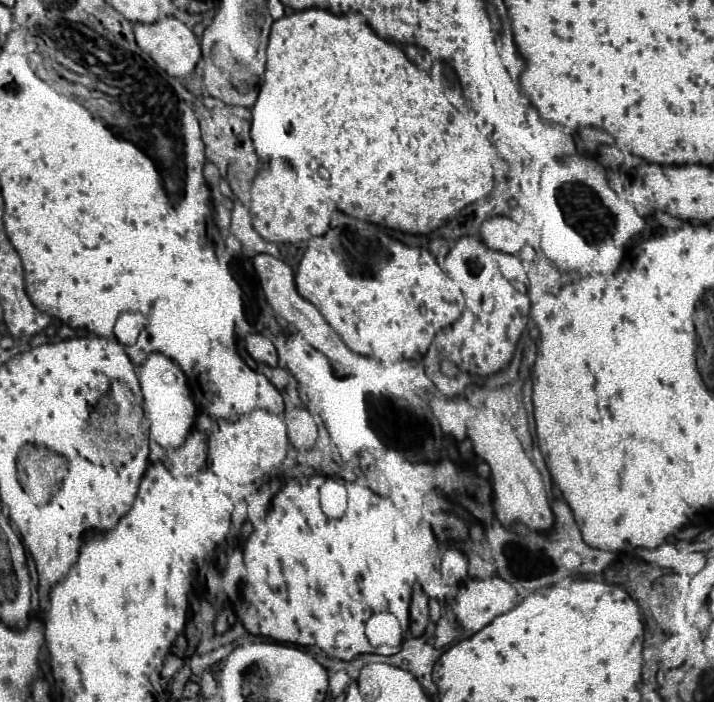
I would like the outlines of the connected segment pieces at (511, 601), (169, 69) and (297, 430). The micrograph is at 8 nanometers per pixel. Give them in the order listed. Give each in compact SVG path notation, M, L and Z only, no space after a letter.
M470 579L462 585L453 612L463 630L463 637L471 637L486 627L496 615L502 615L518 605L516 589L500 579Z
M162 17L150 25L136 23L134 35L136 35L136 43L140 45L140 49L144 53L148 53L158 63L158 67L164 69L172 77L188 77L202 57L200 43L198 43L194 31L176 17Z
M290 407L290 409L286 409L284 415L286 415L288 437L290 437L292 445L298 451L310 449L316 443L316 439L318 439L318 427L316 427L312 415L308 413L308 409Z

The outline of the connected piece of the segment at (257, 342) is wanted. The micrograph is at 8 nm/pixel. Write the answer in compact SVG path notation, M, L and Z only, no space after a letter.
M248 335L242 339L242 347L258 361L268 367L278 367L278 351L274 343L264 335Z

